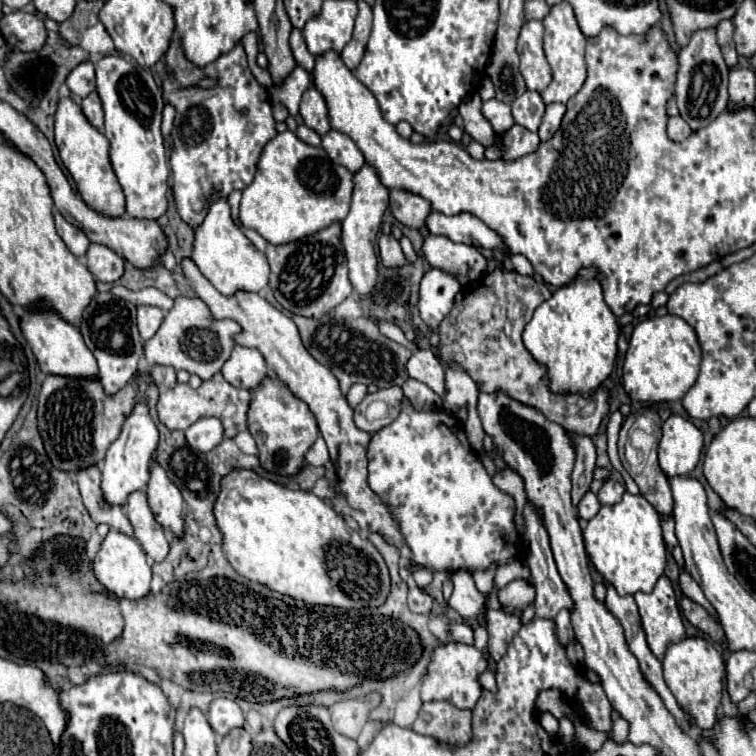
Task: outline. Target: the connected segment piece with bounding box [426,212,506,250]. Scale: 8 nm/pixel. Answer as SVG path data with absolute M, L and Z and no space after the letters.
M432 212L426 218L426 228L430 234L442 234L452 242L464 242L468 246L482 246L482 248L506 248L500 236L490 230L482 220L478 220L470 212L460 212L456 216L446 216L442 212Z

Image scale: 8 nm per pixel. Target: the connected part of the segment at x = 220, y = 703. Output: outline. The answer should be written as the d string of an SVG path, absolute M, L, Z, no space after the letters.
M216 698L212 704L210 704L210 710L208 710L208 722L210 726L214 728L214 732L218 734L228 734L232 728L238 728L238 726L244 726L244 714L242 714L242 708L230 700L230 698Z

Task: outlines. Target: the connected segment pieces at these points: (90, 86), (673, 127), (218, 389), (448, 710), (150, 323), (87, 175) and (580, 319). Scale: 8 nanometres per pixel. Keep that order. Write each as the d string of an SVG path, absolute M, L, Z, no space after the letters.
M82 62L78 64L70 76L66 78L66 84L70 88L72 94L80 96L80 98L86 98L90 92L94 92L96 84L94 84L94 64L92 62Z
M674 116L674 118L668 120L668 138L670 138L670 140L682 142L682 140L686 140L690 134L692 134L690 126L688 126L680 116Z
M216 374L212 380L202 382L202 386L198 390L190 388L188 384L180 384L180 382L168 390L162 390L156 410L158 410L160 422L164 422L170 430L186 430L196 420L214 416L222 422L226 438L234 438L238 432L244 432L248 428L246 414L248 414L250 402L252 402L252 394L248 390L236 388L222 374Z
M448 700L426 702L422 704L420 714L414 722L414 732L432 736L452 746L464 746L472 738L470 720L470 710L454 708L454 704L450 704Z
M138 306L138 330L142 340L150 340L154 332L158 332L164 320L164 312L154 306Z
M62 98L58 102L54 120L56 120L54 124L56 146L60 152L60 158L66 170L70 172L70 176L74 178L82 200L90 204L90 208L94 208L96 212L102 212L104 216L124 216L124 192L114 176L114 170L108 158L108 150L110 150L108 138L86 120L86 116L82 114L82 108L74 104L70 98Z
M588 268L582 270L572 284L558 288L550 300L534 310L522 340L534 360L546 368L550 392L590 398L614 368L618 330L618 320L602 298L602 286L594 278L594 270Z

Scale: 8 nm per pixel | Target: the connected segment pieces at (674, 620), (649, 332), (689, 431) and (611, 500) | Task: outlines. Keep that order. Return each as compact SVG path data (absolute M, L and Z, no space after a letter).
M662 576L652 592L636 592L634 600L640 610L642 628L646 632L652 654L662 660L666 646L686 638L680 610L674 598L674 588L666 576Z
M670 314L642 320L630 336L630 346L622 370L624 390L632 400L640 402L682 400L698 378L700 360L702 360L702 350L698 344L698 336L694 328L686 324L686 320Z
M670 416L662 424L662 438L658 446L658 460L664 474L688 476L702 454L702 434L700 430L682 416Z
M606 480L598 492L598 500L600 500L600 504L618 504L618 500L622 500L624 492L626 492L626 488L622 482Z

